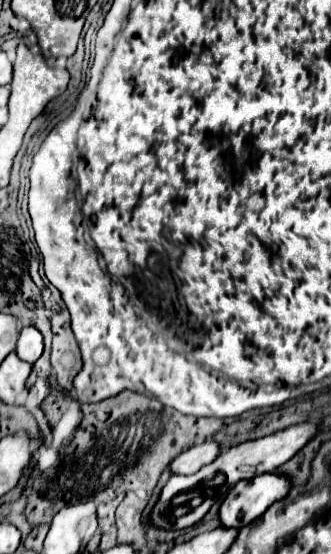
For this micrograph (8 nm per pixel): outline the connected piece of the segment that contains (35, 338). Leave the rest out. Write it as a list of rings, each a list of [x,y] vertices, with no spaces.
[[[32,325],[22,327],[20,337],[18,337],[18,345],[16,345],[16,353],[20,355],[20,359],[28,361],[28,363],[36,363],[40,359],[42,351],[44,351],[42,333]]]

